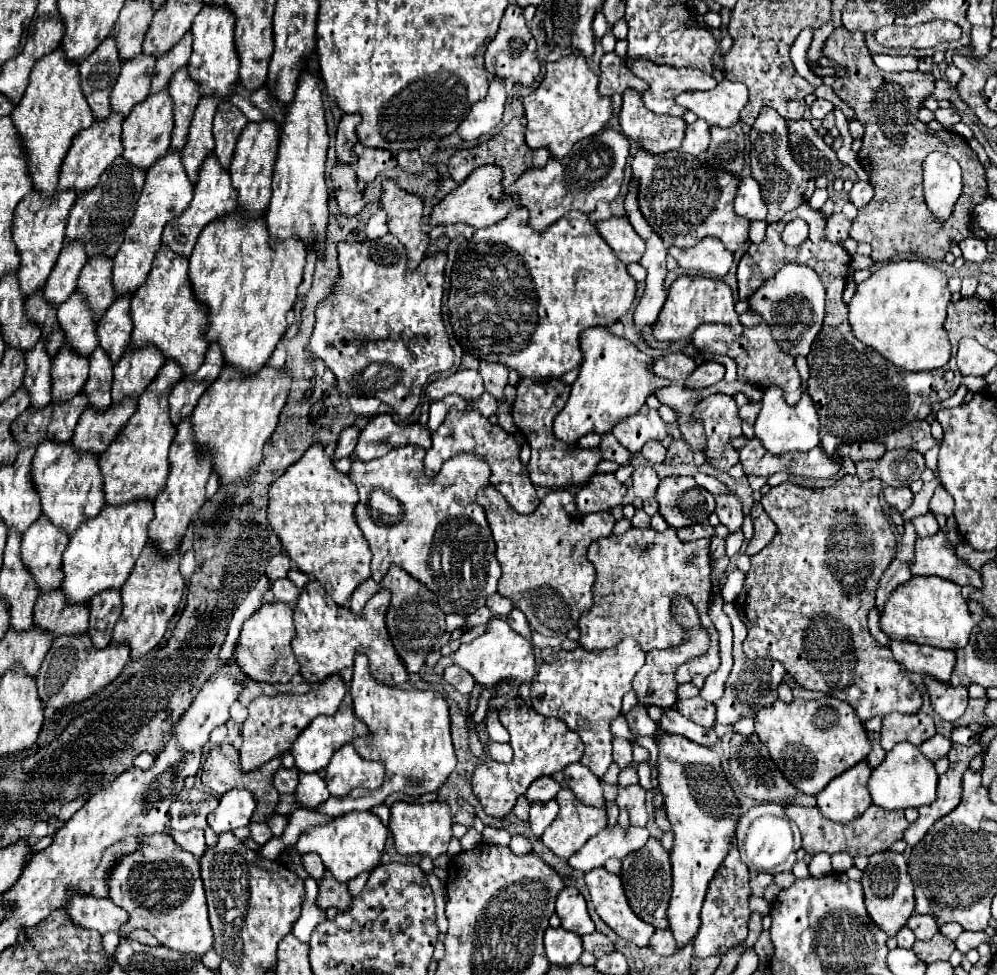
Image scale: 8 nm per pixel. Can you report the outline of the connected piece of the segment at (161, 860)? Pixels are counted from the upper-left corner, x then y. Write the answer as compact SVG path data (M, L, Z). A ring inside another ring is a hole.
M153 833L147 837L139 853L123 857L123 861L111 871L111 881L107 881L111 889L109 899L123 907L131 917L119 935L127 937L135 929L145 929L165 947L203 957L213 945L213 933L207 919L205 889L199 867L199 857L181 849L169 833Z

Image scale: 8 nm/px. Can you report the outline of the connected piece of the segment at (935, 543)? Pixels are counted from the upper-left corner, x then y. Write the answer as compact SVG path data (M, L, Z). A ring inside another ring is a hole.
M937 533L931 537L917 537L915 545L915 563L911 567L913 575L937 575L949 579L957 585L973 585L981 589L981 575L971 567L963 565L955 549L949 545L945 533Z

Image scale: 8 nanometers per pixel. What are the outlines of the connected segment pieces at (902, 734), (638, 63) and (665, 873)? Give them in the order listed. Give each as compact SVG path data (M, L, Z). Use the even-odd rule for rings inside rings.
M921 711L915 715L891 713L883 719L881 745L885 751L891 751L901 741L909 741L919 747L923 741L931 739L935 733L937 731L935 731L933 719Z
M637 57L635 61L633 59L625 59L625 63L637 77L641 77L643 81L649 83L649 89L643 93L643 103L645 103L645 107L649 111L653 111L657 115L683 117L687 109L683 109L683 107L679 107L675 103L675 97L679 93L695 91L695 89L697 91L709 91L709 89L713 89L717 85L717 81L711 75L707 75L707 73L703 73L699 69L675 69L675 67L667 67L667 65L657 65L651 59L645 59L645 57Z
M649 839L647 845L623 859L623 887L631 909L655 929L667 929L667 905L671 897L671 859L659 839Z

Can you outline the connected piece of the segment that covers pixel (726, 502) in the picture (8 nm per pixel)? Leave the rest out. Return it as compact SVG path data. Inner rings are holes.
M729 493L727 497L715 497L717 499L717 509L715 513L719 515L721 525L729 529L729 533L735 533L741 529L743 523L743 505L737 495Z

